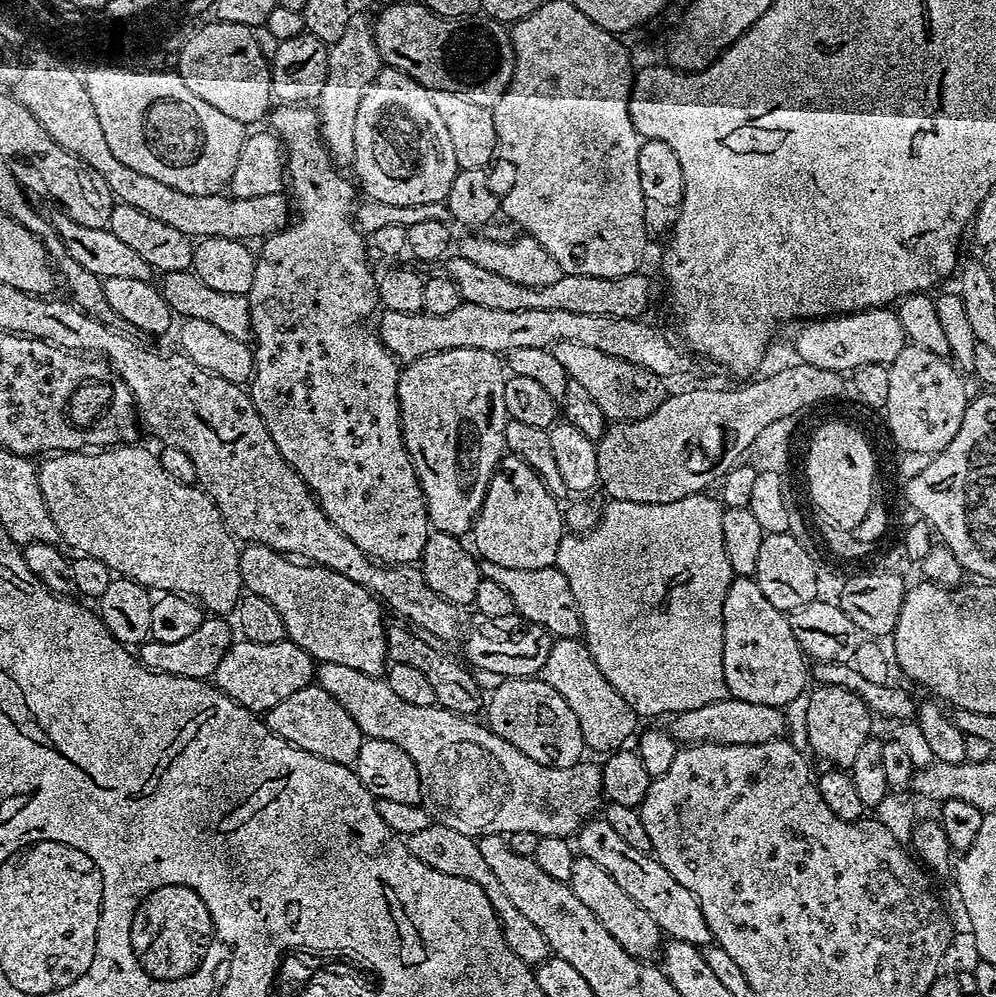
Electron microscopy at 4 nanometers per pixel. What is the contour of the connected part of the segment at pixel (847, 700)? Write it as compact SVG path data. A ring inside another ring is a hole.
M821 684L813 687L811 692L807 697L808 709L804 712L804 732L808 735L809 746L812 747L811 755L825 760L828 763L825 765L833 769L851 769L854 758L858 758L858 750L862 750L864 743L873 735L873 712L866 706L866 702L862 702L862 698L850 694L850 690L842 690L842 686Z

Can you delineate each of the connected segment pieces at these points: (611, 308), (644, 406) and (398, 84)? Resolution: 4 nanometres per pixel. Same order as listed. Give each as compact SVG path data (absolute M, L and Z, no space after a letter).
M452 254L443 261L443 275L452 280L461 301L474 306L487 306L489 310L570 310L570 314L594 314L619 320L643 317L652 300L652 284L641 274L622 278L590 278L586 274L570 274L554 282L554 286L534 288L510 282L494 270L482 270L470 258Z
M572 342L554 344L552 352L562 362L569 380L578 382L582 389L594 398L598 409L610 422L627 422L646 419L662 406L669 395L665 381L655 376L650 370L640 368L625 360L614 358L610 354L602 354L602 350L594 350L592 346L578 346Z
M387 66L381 67L370 90L362 96L362 106L358 106L354 154L355 179L363 195L390 202L390 206L445 203L458 171L454 145L434 106L432 92L414 82L414 78Z

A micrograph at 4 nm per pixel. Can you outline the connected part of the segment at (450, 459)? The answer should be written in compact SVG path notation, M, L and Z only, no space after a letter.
M446 350L445 352L430 354L426 358L415 360L413 364L403 365L398 378L398 406L400 407L402 438L404 439L410 462L416 471L424 501L428 507L429 525L437 532L445 532L451 536L461 538L467 537L476 523L477 516L480 515L480 508L484 504L492 478L496 475L500 462L506 455L504 435L506 434L506 426L510 417L508 414L508 393L506 391L506 368L501 357L490 350Z

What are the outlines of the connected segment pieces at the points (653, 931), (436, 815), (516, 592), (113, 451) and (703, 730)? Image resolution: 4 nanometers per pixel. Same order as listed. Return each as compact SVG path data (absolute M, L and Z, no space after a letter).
M577 855L574 862L574 874L570 874L568 884L574 890L574 894L578 894L578 902L582 902L582 906L587 906L600 919L602 926L606 926L606 930L610 930L614 942L618 942L618 946L622 946L622 950L626 950L626 954L648 962L653 959L651 956L655 952L661 951L662 933L654 922L654 918L650 918L650 914L646 914L646 910L642 910L642 906L638 906L638 902L631 900L620 889L618 882L614 882L614 878L610 878L610 874L606 874L606 870L602 870L602 866L590 862L590 858Z
M338 662L317 663L314 668L314 680L330 698L334 698L334 702L341 704L346 710L346 714L350 714L350 718L354 718L354 722L358 722L358 730L362 730L362 734L367 739L394 742L394 746L399 746L401 750L406 750L406 754L410 754L410 758L414 762L414 767L418 769L420 798L424 809L428 811L429 821L441 824L442 826L450 826L450 830L458 830L458 834L466 834L473 838L479 838L481 836L503 836L509 838L514 834L518 834L520 831L536 834L541 838L546 836L572 838L575 837L576 833L579 832L589 820L593 819L593 817L601 811L602 803L600 804L600 799L603 801L606 795L604 793L604 773L599 763L587 764L587 762L581 762L569 768L542 766L538 762L534 762L534 758L526 758L526 754L522 754L522 750L510 746L510 742L498 738L498 734L494 734L492 729L483 723L480 723L481 725L475 724L477 722L475 719L459 716L439 706L410 706L410 702L403 701L402 698L398 698L398 694L394 694L394 690L390 690L387 679L381 678L380 676L362 674L362 670L353 670L350 666L338 666Z
M481 559L479 565L481 577L490 582L498 582L498 586L510 594L510 602L514 602L516 612L522 618L542 626L557 640L574 640L581 635L578 602L574 602L570 582L566 582L566 574L562 574L559 568L553 566L542 570L514 570L510 566L498 566L486 559Z
M127 443L121 446L109 446L103 450L85 450L82 452L68 452L52 454L43 461L44 465L39 465L38 475L42 497L49 508L50 516L57 527L60 540L68 543L73 548L73 553L98 558L106 562L106 566L117 577L125 580L138 582L149 590L155 590L160 594L187 594L195 598L209 613L228 614L239 604L244 583L240 573L240 553L241 545L238 543L232 531L224 524L224 520L218 514L214 502L204 493L204 489L199 486L182 486L180 482L174 482L166 470L162 470L159 455L148 448L138 448L135 443Z
M725 698L718 703L698 706L698 710L677 712L671 717L670 735L677 745L691 746L694 744L766 744L781 739L784 732L785 713L779 708L758 706L754 702L742 702Z

